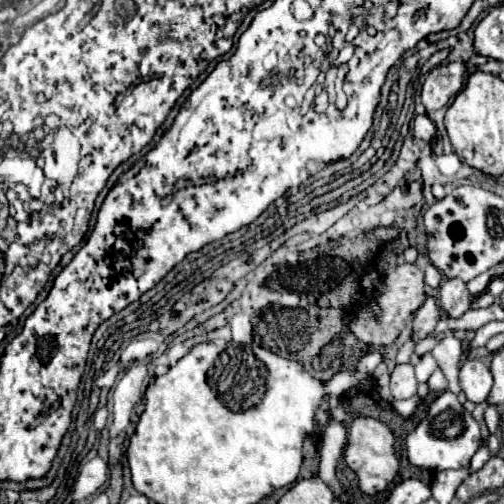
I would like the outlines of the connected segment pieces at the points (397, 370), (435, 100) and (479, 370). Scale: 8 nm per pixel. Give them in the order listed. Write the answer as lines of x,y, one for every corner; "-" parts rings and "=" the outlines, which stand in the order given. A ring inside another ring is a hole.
397,364
391,372
391,394
395,400
407,400
417,394
417,380
411,364
=
449,62
433,68
423,82
421,100
427,110
439,110
447,106
463,88
463,76
467,72
465,62
=
465,360
465,364
459,370
459,382
467,400
475,404
485,402
493,386
491,372
481,360

